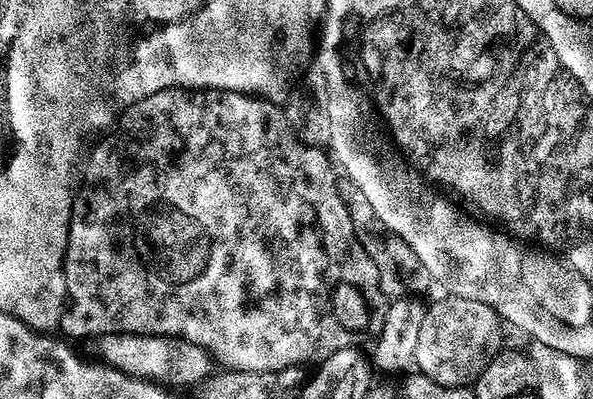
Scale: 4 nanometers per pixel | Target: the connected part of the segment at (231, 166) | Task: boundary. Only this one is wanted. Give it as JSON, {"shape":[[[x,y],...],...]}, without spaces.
{"shape":[[[170,87],[125,108],[113,129],[103,137],[88,153],[81,187],[79,189],[78,186],[73,197],[65,260],[69,306],[64,310],[64,318],[69,336],[151,335],[151,327],[147,327],[147,323],[155,323],[155,319],[115,319],[115,315],[111,315],[111,299],[115,299],[115,295],[111,295],[111,287],[103,287],[103,283],[107,283],[115,271],[123,271],[123,279],[131,279],[131,283],[135,283],[135,279],[151,279],[155,287],[159,287],[159,283],[175,283],[175,287],[179,287],[179,295],[175,295],[175,303],[179,303],[179,332],[175,337],[187,339],[206,350],[218,366],[230,371],[280,371],[307,363],[318,365],[337,353],[337,349],[362,344],[366,335],[377,337],[381,333],[389,300],[381,289],[377,265],[369,261],[369,253],[361,249],[361,241],[357,241],[357,233],[353,233],[349,209],[345,209],[345,201],[341,201],[336,168],[322,146],[308,147],[299,140],[287,124],[280,104],[253,95]]]}

